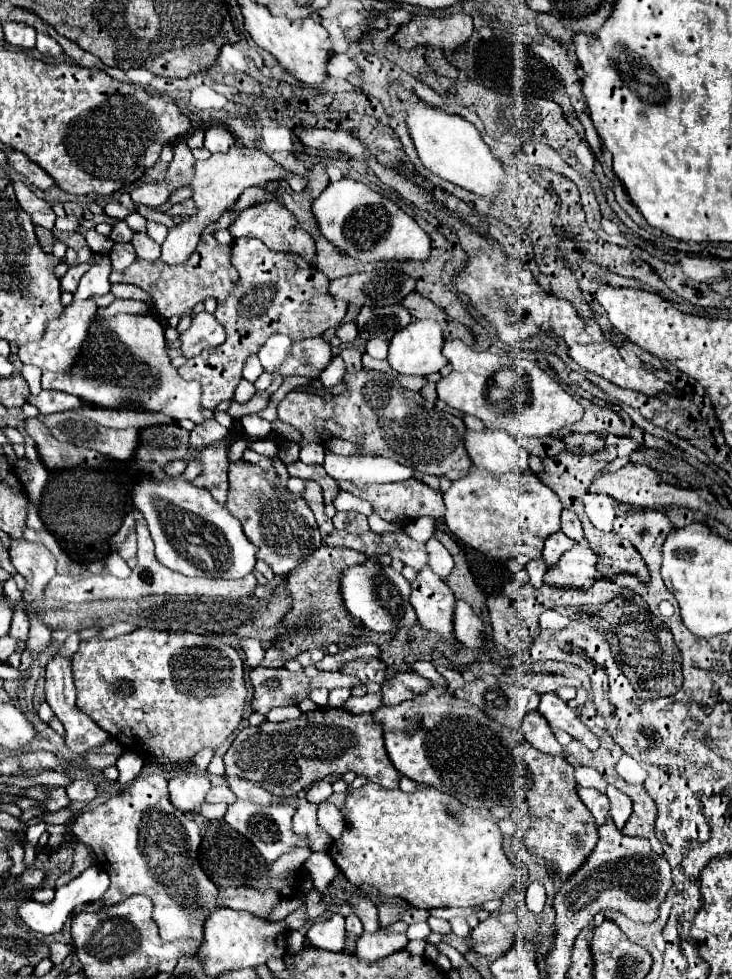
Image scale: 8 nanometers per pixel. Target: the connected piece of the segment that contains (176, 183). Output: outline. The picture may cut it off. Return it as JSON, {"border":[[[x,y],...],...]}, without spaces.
{"border":[[[185,141],[175,143],[173,151],[175,151],[175,157],[173,157],[173,161],[169,163],[169,167],[167,167],[165,181],[169,181],[173,187],[179,189],[181,185],[187,185],[189,177],[193,175],[191,169],[193,169],[193,165],[195,165],[195,157],[193,157],[193,153],[191,153],[191,149],[187,147]]]}

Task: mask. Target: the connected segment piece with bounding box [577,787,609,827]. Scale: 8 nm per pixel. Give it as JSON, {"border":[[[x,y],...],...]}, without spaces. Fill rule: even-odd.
{"border":[[[579,787],[577,791],[579,791],[579,797],[585,803],[585,807],[593,813],[597,827],[603,825],[607,821],[607,815],[609,815],[609,799],[607,799],[607,795],[599,793],[597,789],[583,789],[583,787]]]}

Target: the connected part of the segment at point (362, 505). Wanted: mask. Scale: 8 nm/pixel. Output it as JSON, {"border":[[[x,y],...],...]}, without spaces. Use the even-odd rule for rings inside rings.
{"border":[[[343,490],[334,499],[333,505],[339,512],[355,511],[363,513],[363,515],[371,515],[373,513],[373,509],[371,509],[371,505],[367,501],[357,499],[357,497],[353,497],[353,494]]]}

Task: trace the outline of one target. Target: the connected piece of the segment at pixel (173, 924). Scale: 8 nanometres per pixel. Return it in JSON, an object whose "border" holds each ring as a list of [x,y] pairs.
{"border":[[[157,773],[139,775],[129,787],[121,793],[111,797],[107,803],[99,805],[93,811],[83,811],[77,815],[73,827],[73,835],[89,845],[97,859],[99,867],[103,867],[109,877],[111,885],[107,893],[101,897],[105,907],[117,905],[131,895],[147,895],[153,901],[153,919],[159,925],[159,935],[163,941],[179,941],[179,939],[195,939],[203,943],[203,925],[207,915],[221,907],[219,905],[219,887],[203,873],[201,863],[197,859],[201,833],[193,819],[185,813],[179,813],[167,797],[167,779]]]}

